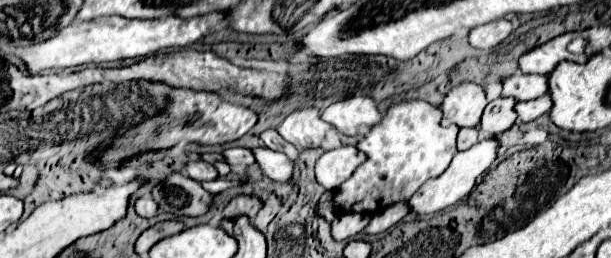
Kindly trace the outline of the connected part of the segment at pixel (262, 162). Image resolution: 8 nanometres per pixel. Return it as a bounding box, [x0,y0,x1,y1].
[252,147,292,181]

